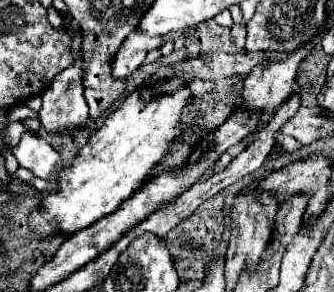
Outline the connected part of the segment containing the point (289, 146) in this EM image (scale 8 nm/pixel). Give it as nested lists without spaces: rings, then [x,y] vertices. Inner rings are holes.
[[[278,132],[275,137],[276,144],[280,144],[284,151],[293,153],[299,150],[303,145],[295,138]]]

